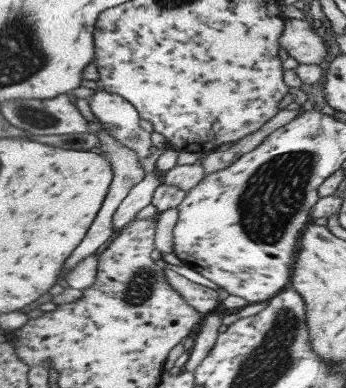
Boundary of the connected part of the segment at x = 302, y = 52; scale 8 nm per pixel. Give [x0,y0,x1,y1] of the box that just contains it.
[279,18,330,65]

